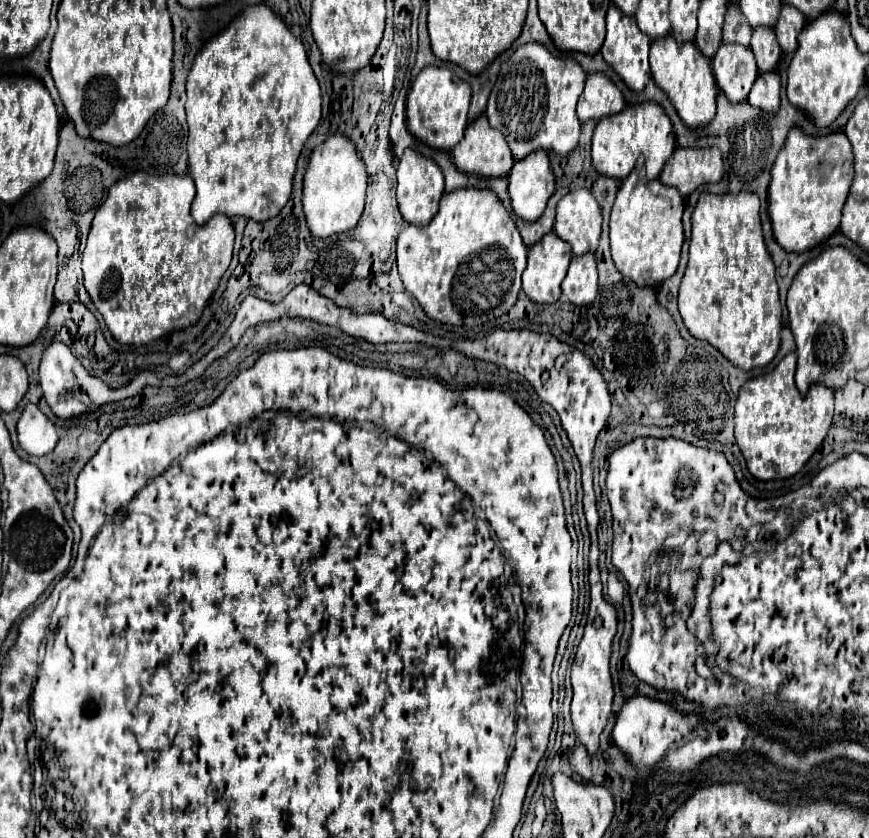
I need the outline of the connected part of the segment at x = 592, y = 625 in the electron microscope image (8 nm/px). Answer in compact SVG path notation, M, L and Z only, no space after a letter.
M588 617L584 637L580 641L578 653L572 662L570 679L572 685L571 720L574 725L574 735L576 743L582 743L586 751L590 751L590 757L598 753L598 737L602 729L608 723L608 715L612 711L612 679L608 671L608 661L610 661L610 643L616 633L616 617Z

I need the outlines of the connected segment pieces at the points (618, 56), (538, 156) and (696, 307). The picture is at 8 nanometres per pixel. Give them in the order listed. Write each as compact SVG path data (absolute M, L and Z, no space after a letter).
M610 5L608 15L606 15L606 39L604 39L604 45L600 51L606 59L606 63L610 63L614 67L614 71L624 79L624 83L634 91L642 91L646 81L650 79L648 49L650 49L650 39L646 39L646 35L642 35L642 31L638 31L634 17L622 15L622 11L618 11L618 7Z
M534 151L514 163L508 175L508 191L514 213L524 221L536 221L554 193L554 173L546 151Z
M740 191L740 193L702 193L696 209L692 213L692 237L688 251L686 273L680 283L678 309L684 319L684 325L696 339L704 339L714 345L728 361L736 367L750 371L754 367L768 365L780 347L780 329L782 329L782 307L778 299L778 283L774 275L772 257L764 245L758 195Z

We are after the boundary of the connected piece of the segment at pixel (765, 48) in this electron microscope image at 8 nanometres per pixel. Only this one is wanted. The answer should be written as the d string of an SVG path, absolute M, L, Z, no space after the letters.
M756 27L754 29L750 49L754 51L758 69L762 73L776 69L776 63L778 63L782 51L780 51L778 41L776 41L776 35L774 35L774 31L770 27Z

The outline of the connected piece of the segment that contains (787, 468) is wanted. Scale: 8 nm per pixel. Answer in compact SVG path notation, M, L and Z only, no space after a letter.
M788 353L770 373L746 381L748 395L738 395L734 407L736 441L746 459L748 471L762 481L786 479L802 469L810 455L824 441L832 423L834 393L814 383L802 397L794 385L796 353Z

